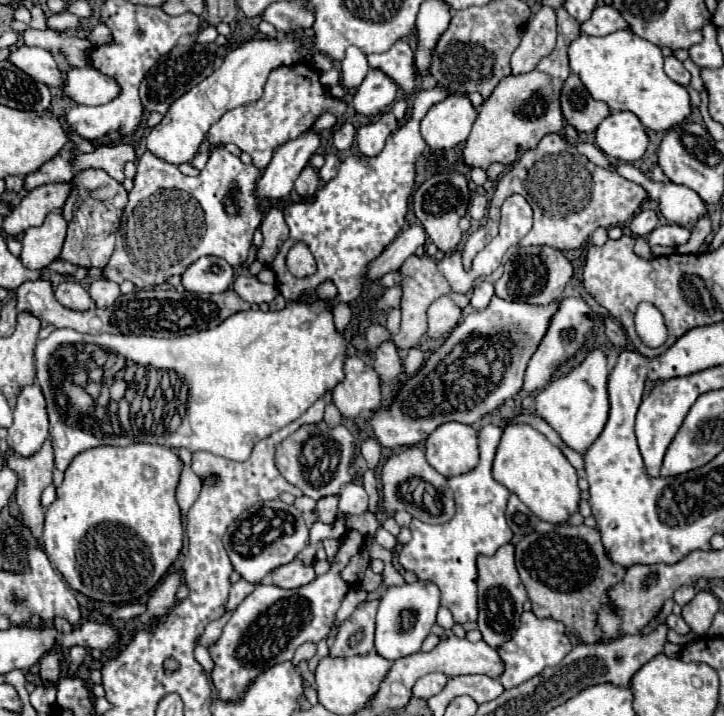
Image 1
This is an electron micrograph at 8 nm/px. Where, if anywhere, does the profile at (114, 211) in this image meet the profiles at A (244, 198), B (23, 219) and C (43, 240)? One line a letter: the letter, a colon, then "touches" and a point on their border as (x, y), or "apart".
A: touches (118, 229)
B: touches (67, 196)
C: touches (65, 232)

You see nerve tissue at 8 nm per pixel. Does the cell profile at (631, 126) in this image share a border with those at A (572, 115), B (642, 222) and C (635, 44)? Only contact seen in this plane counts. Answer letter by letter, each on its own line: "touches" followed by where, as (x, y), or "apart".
A: touches (601, 122)
B: apart
C: touches (633, 113)

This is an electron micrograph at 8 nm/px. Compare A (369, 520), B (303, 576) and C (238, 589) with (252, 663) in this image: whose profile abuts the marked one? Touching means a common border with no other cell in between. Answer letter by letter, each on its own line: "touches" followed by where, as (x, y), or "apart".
A: touches (358, 530)
B: touches (292, 588)
C: touches (246, 597)

